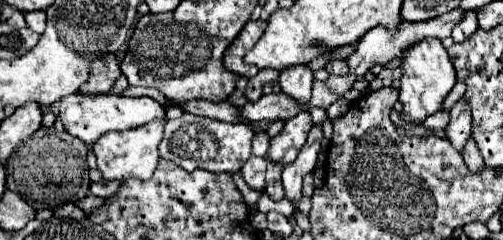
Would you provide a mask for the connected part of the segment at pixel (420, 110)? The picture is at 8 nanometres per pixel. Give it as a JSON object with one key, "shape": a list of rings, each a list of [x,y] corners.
{"shape":[[[427,38],[421,44],[413,46],[409,52],[405,52],[401,66],[405,70],[401,76],[401,92],[399,92],[399,102],[403,104],[403,120],[405,124],[417,126],[423,124],[427,116],[443,110],[445,96],[457,82],[455,70],[451,60],[447,58],[447,50],[437,38]]]}

